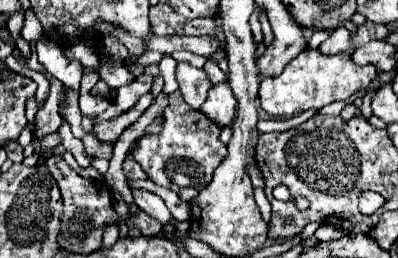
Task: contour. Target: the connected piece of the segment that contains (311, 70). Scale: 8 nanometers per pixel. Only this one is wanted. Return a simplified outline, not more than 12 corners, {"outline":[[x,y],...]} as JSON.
{"outline":[[308,49],[260,83],[268,115],[344,101],[374,81],[372,63]]}

